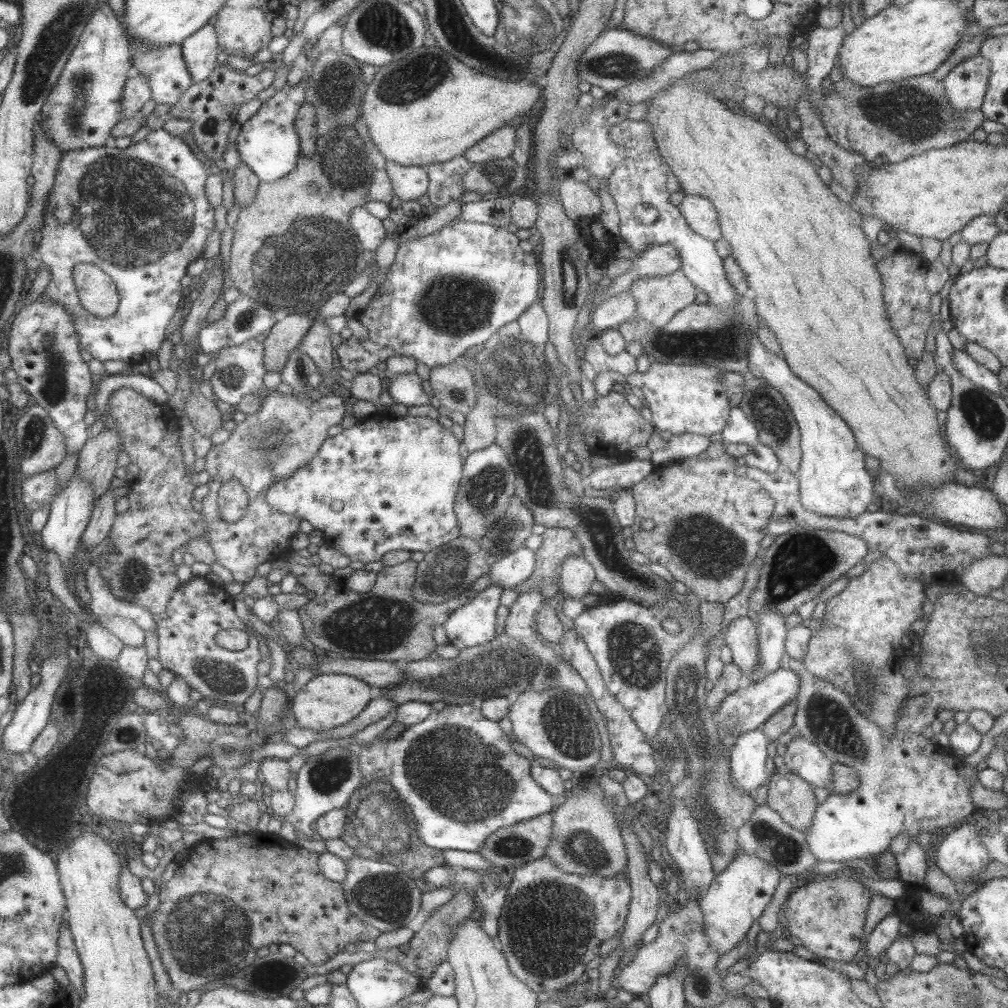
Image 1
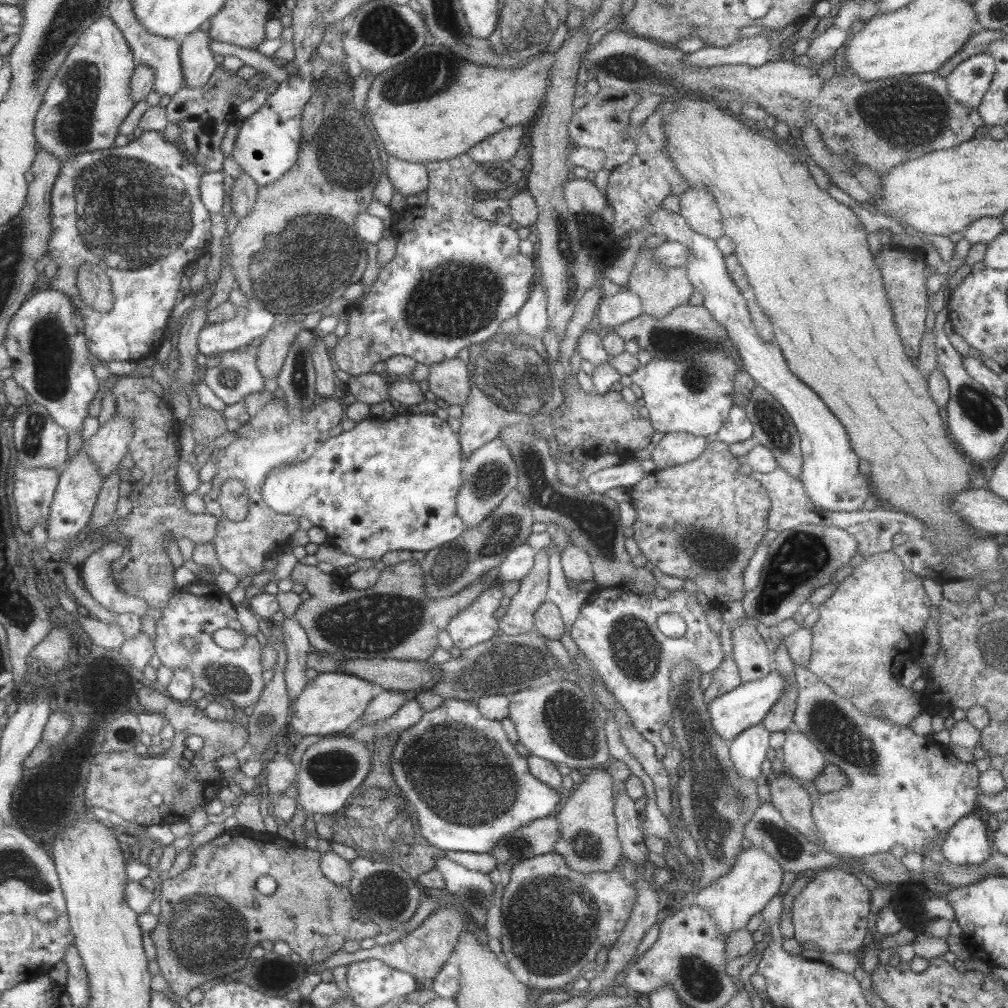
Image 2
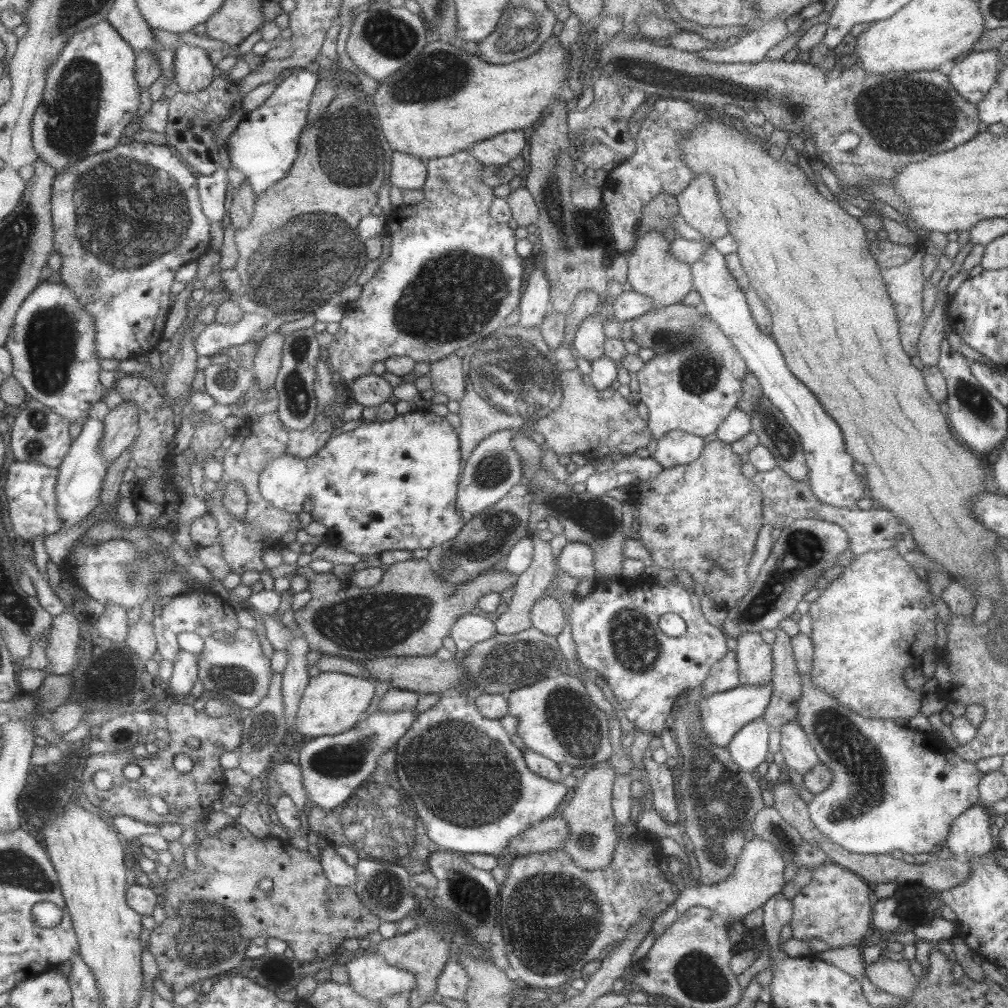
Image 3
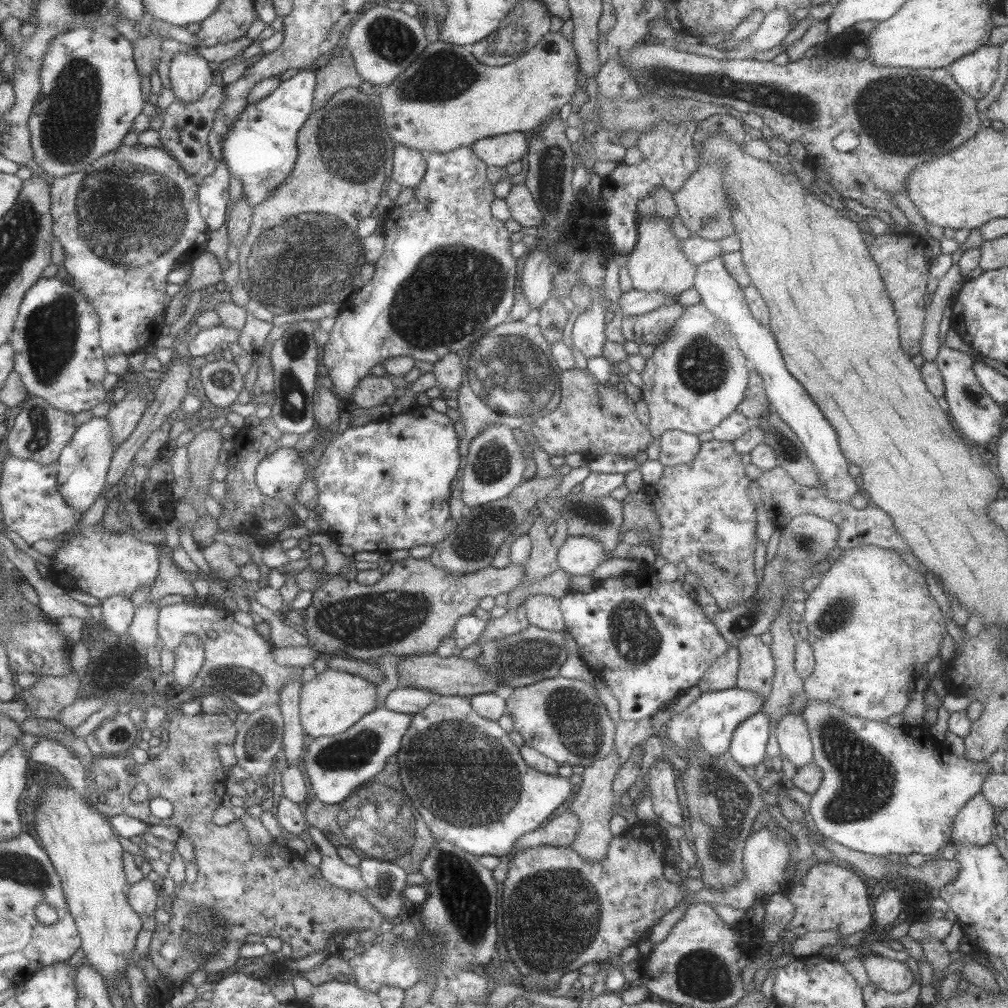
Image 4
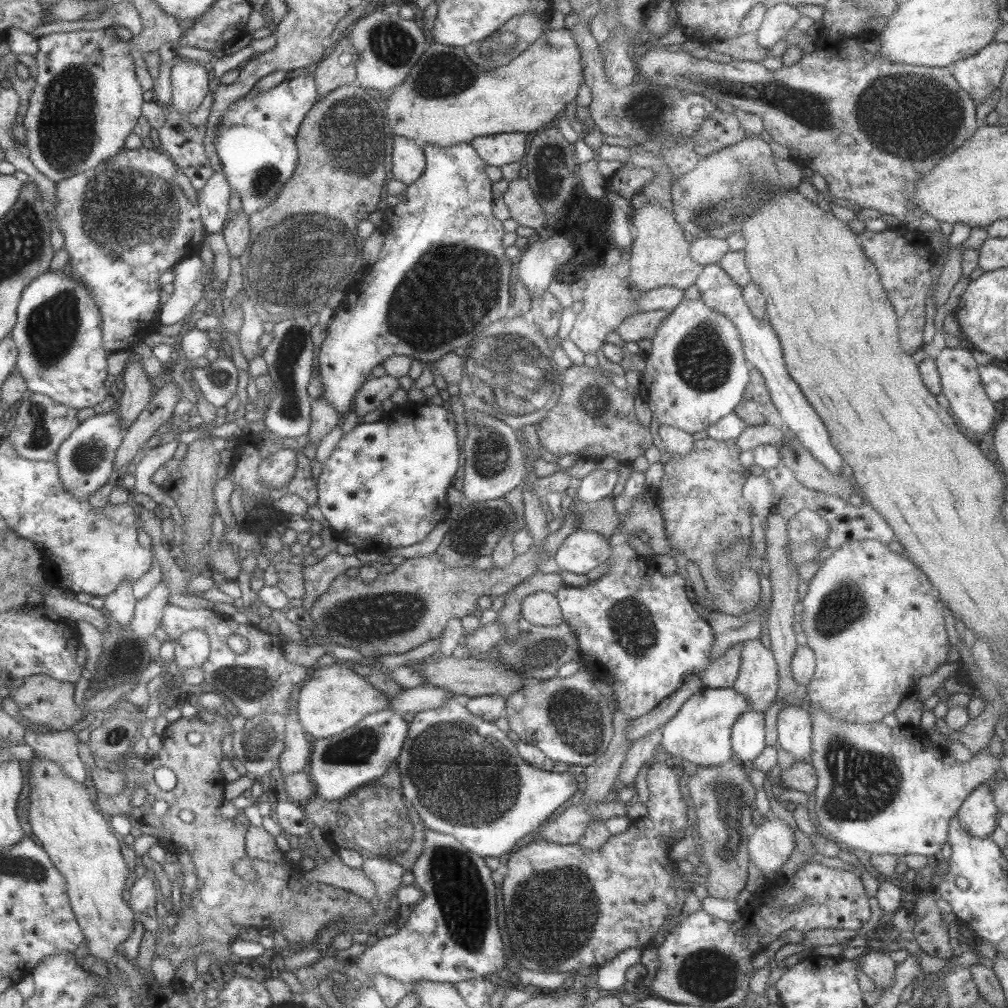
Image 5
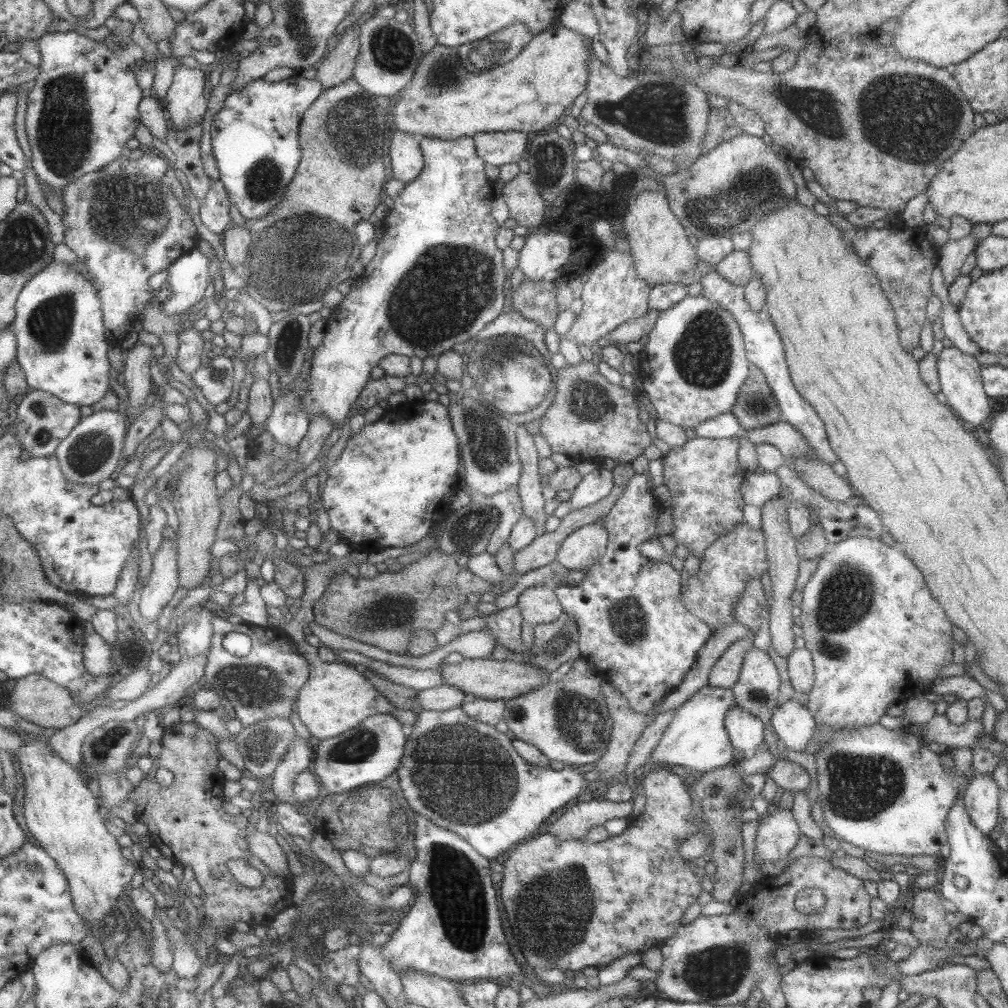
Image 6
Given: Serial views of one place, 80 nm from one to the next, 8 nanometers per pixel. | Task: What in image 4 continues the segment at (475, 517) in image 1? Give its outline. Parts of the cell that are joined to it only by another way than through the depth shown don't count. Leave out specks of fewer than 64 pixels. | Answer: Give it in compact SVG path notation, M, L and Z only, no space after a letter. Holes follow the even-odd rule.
M489 423L469 441L469 452L463 458L459 473L461 500L468 507L477 506L507 496L523 479L526 466L522 448L513 439L508 426Z

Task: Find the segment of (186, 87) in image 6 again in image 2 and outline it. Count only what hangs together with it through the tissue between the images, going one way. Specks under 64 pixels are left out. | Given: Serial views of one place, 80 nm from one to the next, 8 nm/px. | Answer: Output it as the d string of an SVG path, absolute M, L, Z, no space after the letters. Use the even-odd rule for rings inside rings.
M197 31L180 41L181 60L184 63L186 86L189 88L205 86L221 66L215 60L215 52L209 48L211 39L210 31Z

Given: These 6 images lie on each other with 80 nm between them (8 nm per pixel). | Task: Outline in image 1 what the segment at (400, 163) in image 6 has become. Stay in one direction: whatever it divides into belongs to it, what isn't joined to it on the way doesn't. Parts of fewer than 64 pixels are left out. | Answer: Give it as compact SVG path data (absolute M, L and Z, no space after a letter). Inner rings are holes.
M385 161L384 169L389 177L392 191L401 201L416 200L426 193L428 176L425 167L401 166Z

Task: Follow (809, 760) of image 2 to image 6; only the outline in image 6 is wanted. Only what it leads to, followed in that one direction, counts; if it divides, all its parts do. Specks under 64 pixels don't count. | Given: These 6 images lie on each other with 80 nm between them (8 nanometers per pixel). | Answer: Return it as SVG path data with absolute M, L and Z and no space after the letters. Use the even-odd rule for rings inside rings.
M788 699L772 712L770 723L787 749L803 751L817 726L810 715L808 707L794 700Z

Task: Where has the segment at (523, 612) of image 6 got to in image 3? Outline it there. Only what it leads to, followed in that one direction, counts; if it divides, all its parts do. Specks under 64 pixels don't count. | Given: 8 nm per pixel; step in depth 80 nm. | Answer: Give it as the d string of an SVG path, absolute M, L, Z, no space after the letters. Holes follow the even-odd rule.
M550 596L535 600L531 606L530 621L534 629L550 637L556 637L563 630L563 610L561 604Z

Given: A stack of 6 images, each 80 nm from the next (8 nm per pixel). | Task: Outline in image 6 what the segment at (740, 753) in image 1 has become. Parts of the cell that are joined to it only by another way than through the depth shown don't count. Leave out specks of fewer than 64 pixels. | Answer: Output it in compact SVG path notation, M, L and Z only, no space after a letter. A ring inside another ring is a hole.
M737 705L725 711L724 728L735 750L743 752L744 757L753 755L763 740L763 723Z

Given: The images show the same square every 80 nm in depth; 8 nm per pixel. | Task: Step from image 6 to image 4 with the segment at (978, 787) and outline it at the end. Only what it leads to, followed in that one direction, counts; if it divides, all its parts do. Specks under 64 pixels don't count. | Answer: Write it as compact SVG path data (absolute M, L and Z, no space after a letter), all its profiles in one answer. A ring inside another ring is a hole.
M981 793L975 794L953 818L950 844L983 846L992 843L991 832L996 826L996 815L997 811Z

